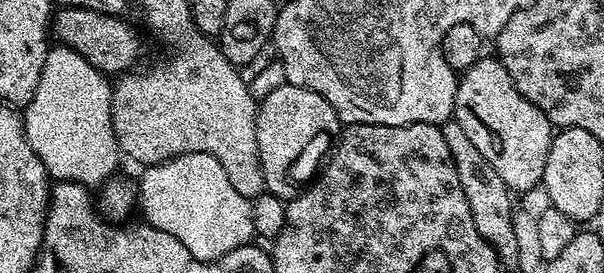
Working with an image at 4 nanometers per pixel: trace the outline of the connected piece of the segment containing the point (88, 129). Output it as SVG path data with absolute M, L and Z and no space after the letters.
M62 45L48 50L41 80L33 95L33 101L24 108L23 120L30 147L37 153L52 180L97 187L114 176L117 159L120 159L121 153L112 129L112 90L110 80L102 72L89 65L76 51Z

